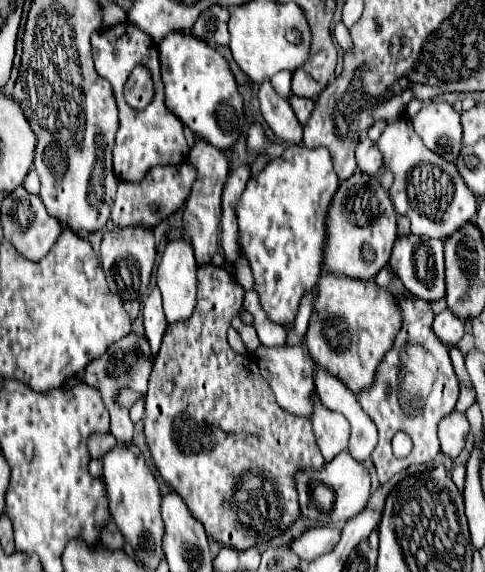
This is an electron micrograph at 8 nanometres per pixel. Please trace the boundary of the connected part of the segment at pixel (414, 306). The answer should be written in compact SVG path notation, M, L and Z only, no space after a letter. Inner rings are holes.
M398 298L398 302L402 308L404 326L398 332L394 346L380 362L374 384L368 390L356 394L364 412L378 428L378 446L372 452L372 462L380 484L386 484L396 472L408 468L410 464L424 464L436 458L440 452L438 422L454 410L460 390L450 362L448 346L442 346L432 332L434 312L430 304L418 298ZM388 388L392 394L386 396ZM394 430L410 434L414 442L412 452L406 458L396 458L392 454Z

